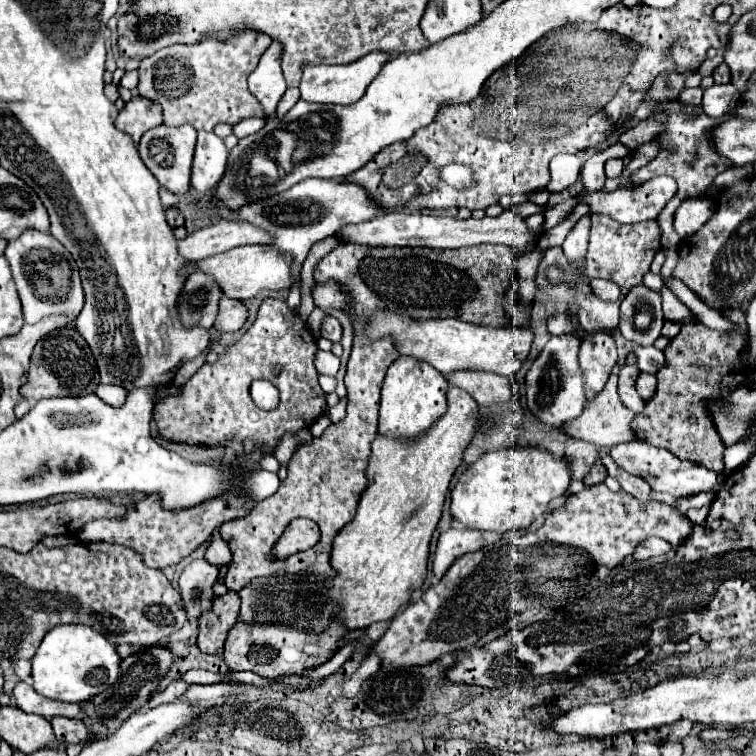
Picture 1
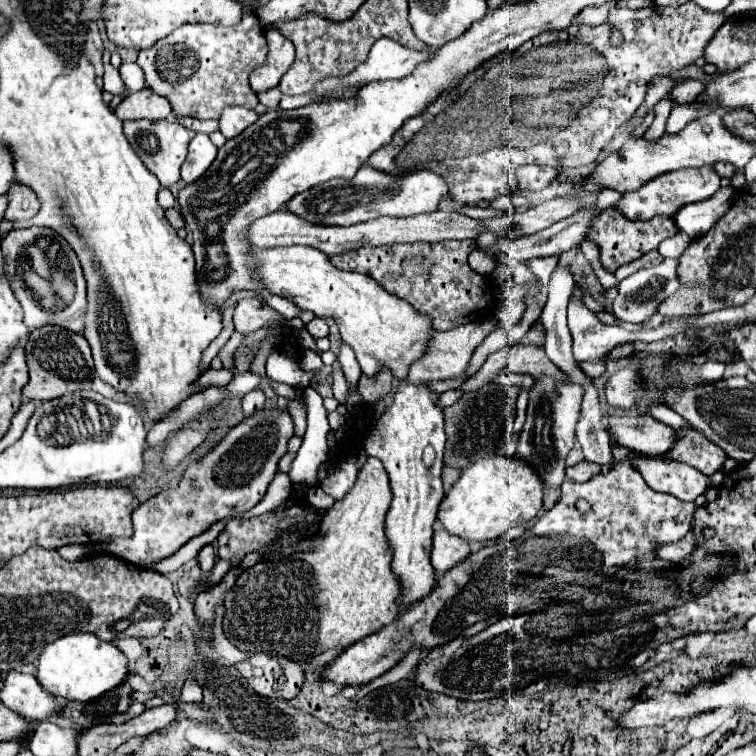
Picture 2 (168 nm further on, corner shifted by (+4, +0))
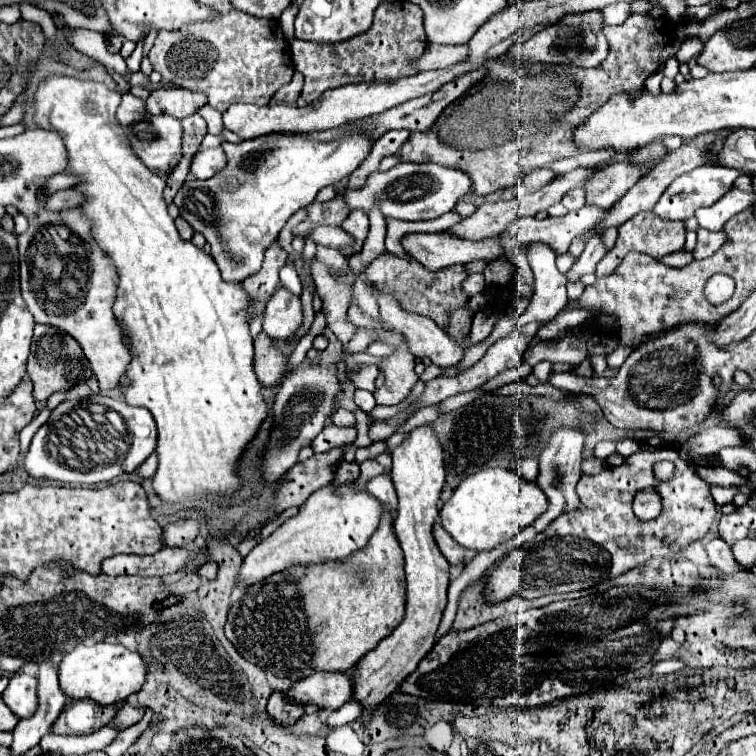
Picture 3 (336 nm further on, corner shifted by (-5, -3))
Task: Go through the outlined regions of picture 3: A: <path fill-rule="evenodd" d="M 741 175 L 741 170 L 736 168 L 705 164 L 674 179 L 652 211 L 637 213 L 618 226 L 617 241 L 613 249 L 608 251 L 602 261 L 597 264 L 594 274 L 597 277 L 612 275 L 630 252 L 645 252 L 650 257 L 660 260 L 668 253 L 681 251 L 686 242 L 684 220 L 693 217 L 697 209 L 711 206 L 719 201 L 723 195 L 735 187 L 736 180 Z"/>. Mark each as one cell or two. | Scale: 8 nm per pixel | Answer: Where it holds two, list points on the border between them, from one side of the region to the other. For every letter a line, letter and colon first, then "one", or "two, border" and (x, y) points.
A: two, border (652, 210), (663, 219), (683, 221)

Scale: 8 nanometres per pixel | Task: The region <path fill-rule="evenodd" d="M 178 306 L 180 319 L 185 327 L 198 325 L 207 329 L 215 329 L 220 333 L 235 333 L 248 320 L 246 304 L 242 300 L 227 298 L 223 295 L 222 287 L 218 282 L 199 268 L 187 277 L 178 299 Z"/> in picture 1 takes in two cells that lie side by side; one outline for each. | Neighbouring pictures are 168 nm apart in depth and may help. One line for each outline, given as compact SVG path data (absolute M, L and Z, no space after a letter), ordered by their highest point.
M197 268L189 274L184 284L184 289L178 299L179 315L182 325L185 327L201 326L213 329L213 324L217 321L219 303L223 297L222 287L209 274L203 273Z
M223 295L219 303L217 321L213 324L213 329L220 333L235 333L242 328L248 320L248 308L242 300L227 298Z

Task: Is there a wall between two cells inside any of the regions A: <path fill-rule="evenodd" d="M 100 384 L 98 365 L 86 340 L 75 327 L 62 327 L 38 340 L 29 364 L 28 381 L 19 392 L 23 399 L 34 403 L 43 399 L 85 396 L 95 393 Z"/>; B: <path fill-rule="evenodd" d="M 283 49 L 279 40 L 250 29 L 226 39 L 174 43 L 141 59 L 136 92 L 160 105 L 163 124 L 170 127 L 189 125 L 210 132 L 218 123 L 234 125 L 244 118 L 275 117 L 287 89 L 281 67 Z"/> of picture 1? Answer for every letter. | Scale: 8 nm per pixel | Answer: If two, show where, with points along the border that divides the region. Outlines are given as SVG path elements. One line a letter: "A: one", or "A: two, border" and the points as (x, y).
A: one
B: two, border (272, 39), (246, 79), (249, 91), (263, 107), (265, 116)

